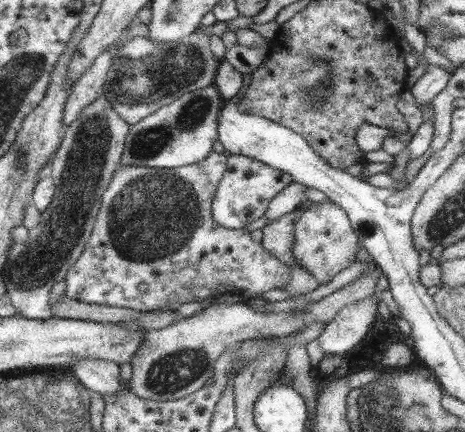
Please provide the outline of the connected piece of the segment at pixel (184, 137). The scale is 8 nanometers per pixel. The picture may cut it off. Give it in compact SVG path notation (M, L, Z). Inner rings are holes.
M214 85L187 93L130 127L122 165L172 169L206 160L218 139L222 99Z

